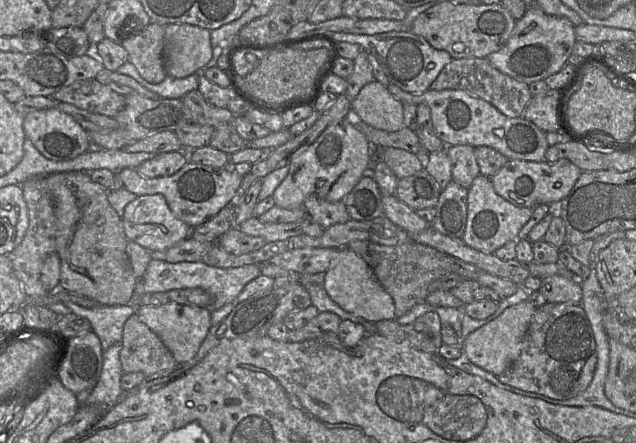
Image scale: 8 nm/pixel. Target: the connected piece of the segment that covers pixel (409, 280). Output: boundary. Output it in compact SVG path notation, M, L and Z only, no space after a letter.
M356 240L347 247L369 265L379 283L392 296L396 317L401 317L414 306L424 303L430 293L430 285L450 273L451 255L415 241L386 246L367 240Z

